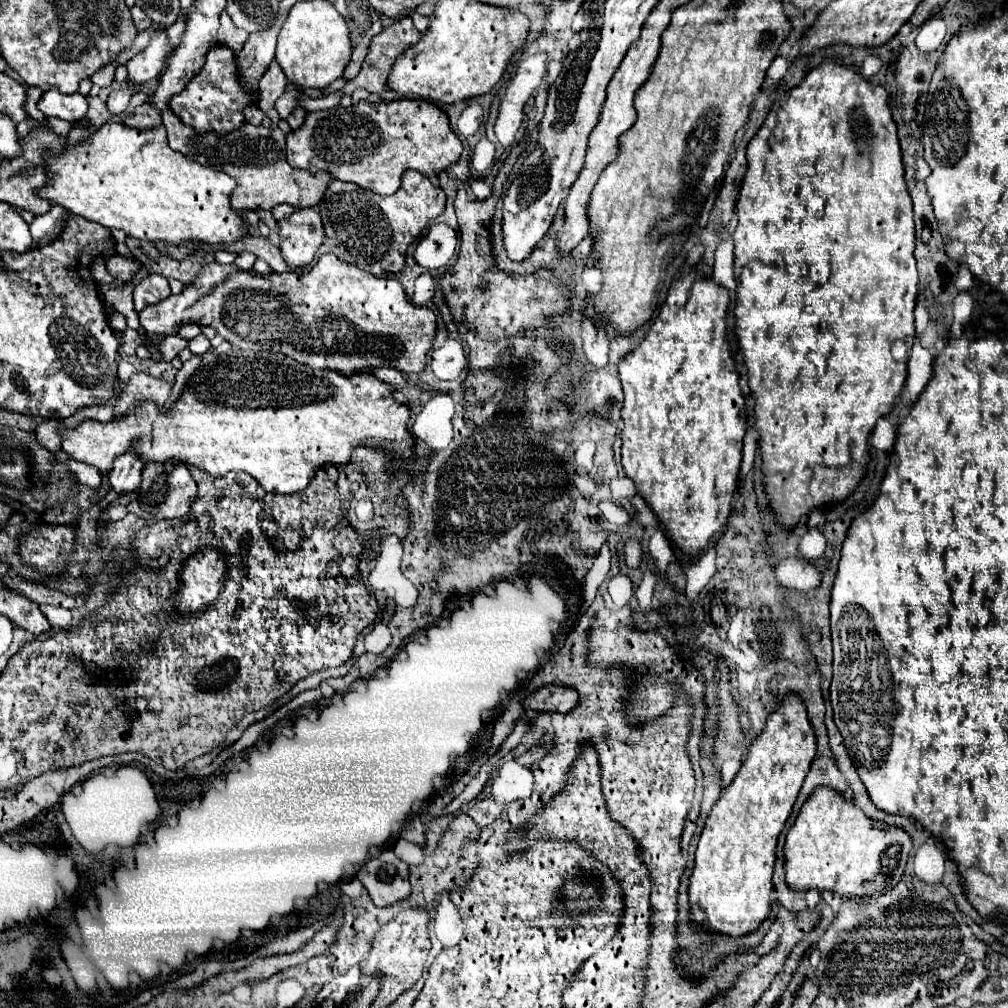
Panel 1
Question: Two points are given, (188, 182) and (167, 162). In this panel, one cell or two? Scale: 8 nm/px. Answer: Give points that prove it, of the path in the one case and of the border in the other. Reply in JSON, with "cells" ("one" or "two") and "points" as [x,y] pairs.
{"cells":"one","points":[[176,173]]}

